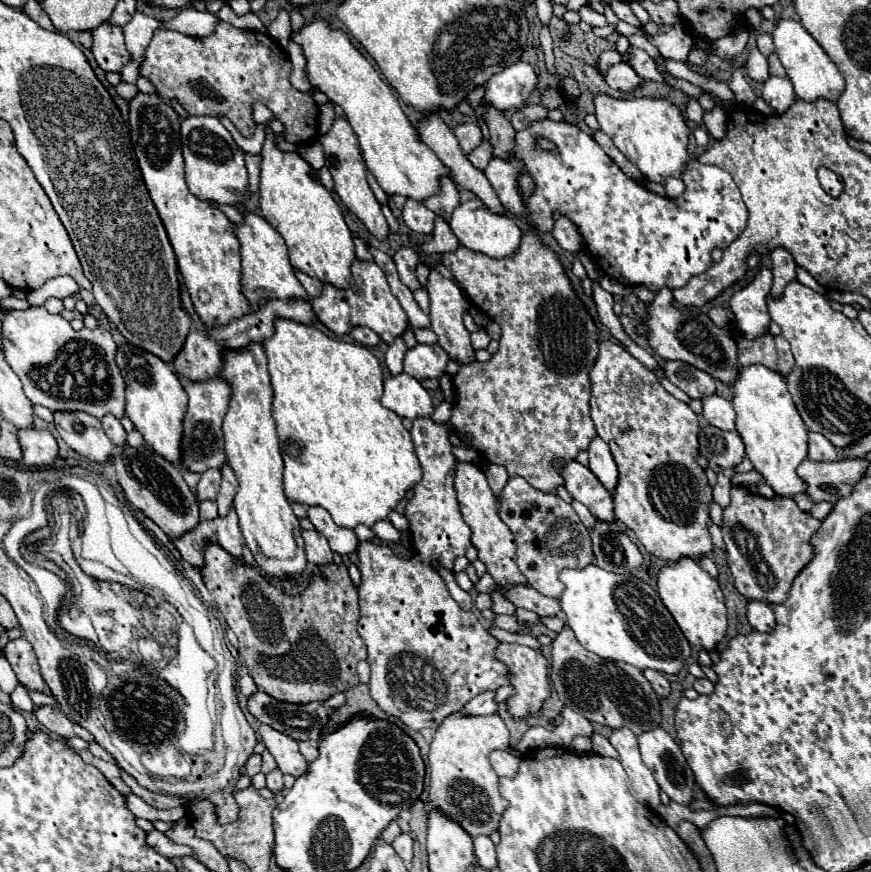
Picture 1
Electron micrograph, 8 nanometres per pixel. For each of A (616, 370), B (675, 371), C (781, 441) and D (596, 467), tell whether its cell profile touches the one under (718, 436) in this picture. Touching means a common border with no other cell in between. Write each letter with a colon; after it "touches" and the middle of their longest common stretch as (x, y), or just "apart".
A: touches (698, 441)
B: apart
C: touches (742, 441)
D: apart

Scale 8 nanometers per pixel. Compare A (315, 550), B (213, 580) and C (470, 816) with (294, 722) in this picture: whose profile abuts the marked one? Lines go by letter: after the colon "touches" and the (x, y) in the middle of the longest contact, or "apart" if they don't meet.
A: apart
B: touches (285, 701)
C: apart

